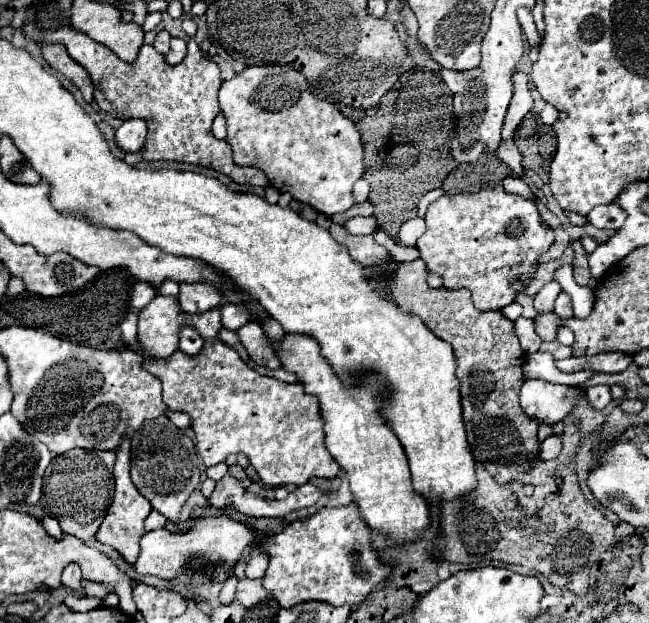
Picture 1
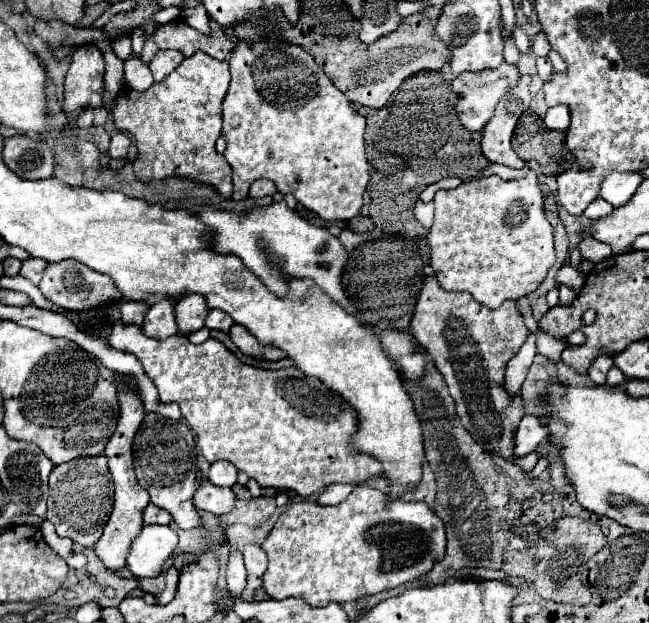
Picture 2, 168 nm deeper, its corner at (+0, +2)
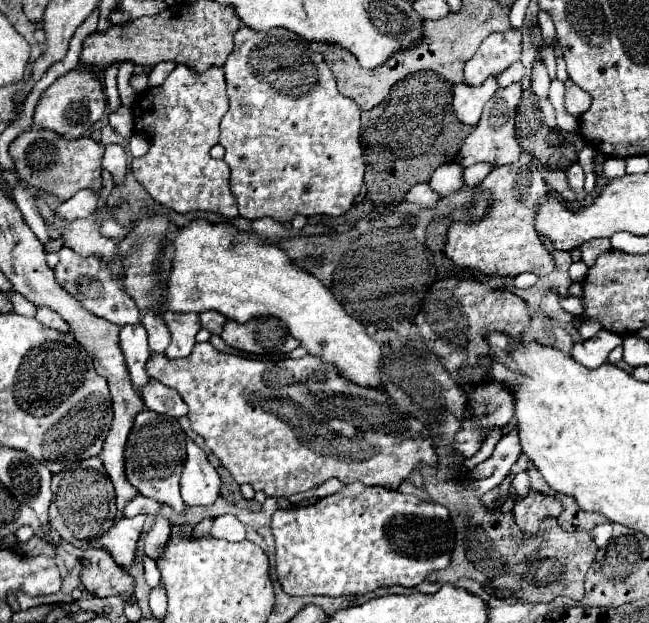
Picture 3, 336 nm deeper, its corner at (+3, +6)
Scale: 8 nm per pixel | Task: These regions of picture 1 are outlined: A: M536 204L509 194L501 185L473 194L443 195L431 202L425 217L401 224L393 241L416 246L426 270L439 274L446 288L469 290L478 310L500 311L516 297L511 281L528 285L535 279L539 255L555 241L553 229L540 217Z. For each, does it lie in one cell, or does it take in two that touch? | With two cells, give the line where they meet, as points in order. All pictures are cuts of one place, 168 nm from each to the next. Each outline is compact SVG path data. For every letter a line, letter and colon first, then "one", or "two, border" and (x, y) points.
A: two, border (423, 217), (424, 231), (419, 236), (415, 245)

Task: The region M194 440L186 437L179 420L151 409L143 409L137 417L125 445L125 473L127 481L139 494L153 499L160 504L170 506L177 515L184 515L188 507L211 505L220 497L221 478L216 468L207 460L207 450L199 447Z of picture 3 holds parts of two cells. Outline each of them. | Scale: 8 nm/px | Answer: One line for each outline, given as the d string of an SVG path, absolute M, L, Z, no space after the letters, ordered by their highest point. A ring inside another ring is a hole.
M143 409L137 417L125 445L127 481L139 494L170 506L177 515L184 515L188 506L180 494L180 479L187 457L186 434L177 418L151 409Z
M186 437L187 457L181 473L180 494L188 507L211 505L220 497L221 478L207 460L207 450Z

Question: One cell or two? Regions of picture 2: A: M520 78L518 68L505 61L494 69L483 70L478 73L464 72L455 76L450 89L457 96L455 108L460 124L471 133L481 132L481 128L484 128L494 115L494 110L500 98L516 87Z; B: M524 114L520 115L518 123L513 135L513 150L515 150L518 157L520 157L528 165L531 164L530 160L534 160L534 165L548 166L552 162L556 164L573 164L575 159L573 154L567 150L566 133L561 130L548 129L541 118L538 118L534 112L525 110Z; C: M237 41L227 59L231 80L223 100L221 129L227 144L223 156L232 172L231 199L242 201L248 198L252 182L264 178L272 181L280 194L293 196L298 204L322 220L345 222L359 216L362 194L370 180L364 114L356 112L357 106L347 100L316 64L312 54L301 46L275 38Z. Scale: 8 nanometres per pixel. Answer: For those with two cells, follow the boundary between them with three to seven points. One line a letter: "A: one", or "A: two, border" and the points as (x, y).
A: one
B: one
C: one

